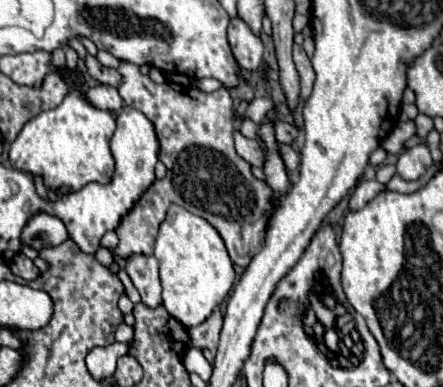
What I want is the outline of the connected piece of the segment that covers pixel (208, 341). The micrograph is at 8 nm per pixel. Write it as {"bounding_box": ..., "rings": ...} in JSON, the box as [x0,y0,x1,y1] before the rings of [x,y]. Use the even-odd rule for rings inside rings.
{"bounding_box":[190,309,222,351],"rings":[[[214,309],[212,315],[204,323],[200,323],[198,327],[190,329],[192,347],[216,351],[220,329],[222,329],[222,313],[220,313],[220,309]]]}

